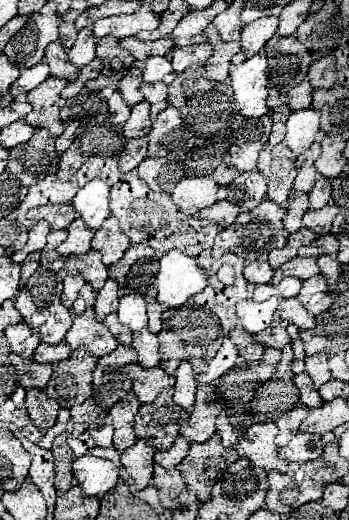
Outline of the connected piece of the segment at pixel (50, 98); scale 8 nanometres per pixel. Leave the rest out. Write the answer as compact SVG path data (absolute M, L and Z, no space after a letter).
M47 78L37 90L29 92L29 104L33 112L25 116L25 120L35 128L47 128L53 136L63 132L63 120L59 116L59 96L67 80L63 78Z

